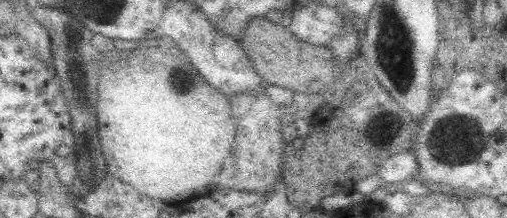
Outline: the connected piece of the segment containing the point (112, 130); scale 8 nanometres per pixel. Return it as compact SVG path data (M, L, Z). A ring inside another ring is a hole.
M164 34L153 42L159 42L161 46L153 44L137 50L103 54L99 68L101 82L97 88L97 122L105 170L129 184L138 194L167 201L183 192L195 194L213 182L231 152L236 122L231 118L225 96L206 83L175 40Z

